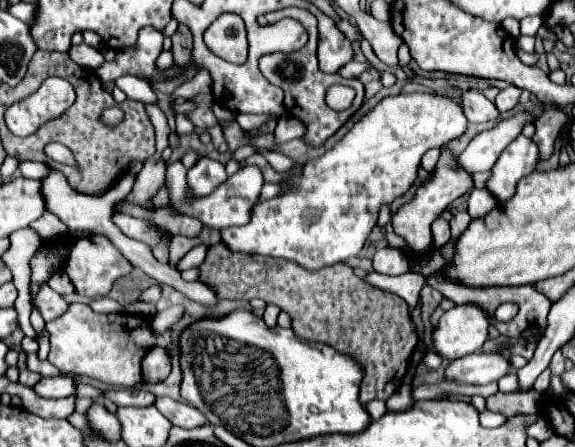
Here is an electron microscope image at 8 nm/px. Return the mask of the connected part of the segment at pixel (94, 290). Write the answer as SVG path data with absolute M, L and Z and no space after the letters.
M89 236L81 238L75 248L71 250L71 256L65 264L65 272L71 278L75 292L87 298L97 298L97 296L107 296L113 282L121 276L125 276L131 270L131 262L123 258L123 254L105 238L105 236Z

